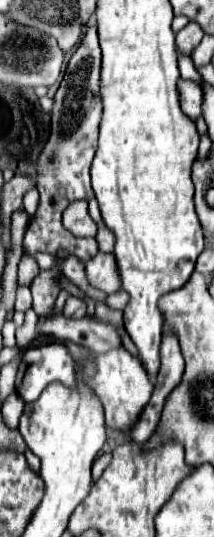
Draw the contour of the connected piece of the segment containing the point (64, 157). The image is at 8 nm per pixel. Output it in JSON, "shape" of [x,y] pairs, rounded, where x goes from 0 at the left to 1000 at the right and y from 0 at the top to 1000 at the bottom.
{"shape":[[[421,45],[383,82],[327,108],[299,149],[280,153],[280,164],[252,179],[224,261],[168,298],[168,350],[187,358],[187,380],[112,436],[112,458],[140,469],[299,466],[393,492],[458,473],[458,454],[439,443],[355,443],[290,421],[290,395],[318,387],[318,380],[355,372],[439,369],[421,343],[421,305],[458,276],[458,235],[477,220],[467,130],[477,97],[458,82],[458,56],[439,45]]]}

